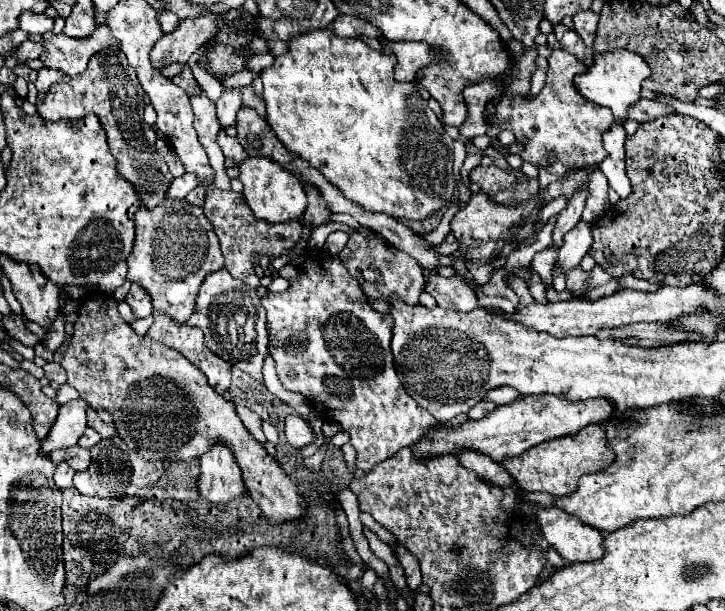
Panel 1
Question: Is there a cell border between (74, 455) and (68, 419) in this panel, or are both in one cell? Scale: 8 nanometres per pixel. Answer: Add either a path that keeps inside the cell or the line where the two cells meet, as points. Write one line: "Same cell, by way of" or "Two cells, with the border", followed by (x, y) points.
Two cells, with the border (48, 455), (48, 453), (51, 453), (53, 450), (58, 450), (61, 448), (70, 448), (71, 446), (78, 445)

